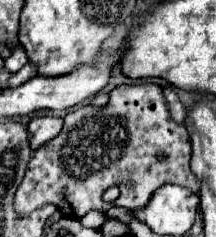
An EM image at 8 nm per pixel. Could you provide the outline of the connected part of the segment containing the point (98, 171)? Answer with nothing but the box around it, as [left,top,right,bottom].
[16,86,200,220]

